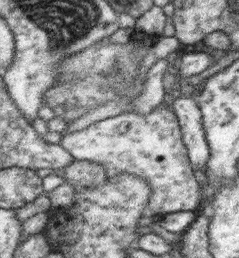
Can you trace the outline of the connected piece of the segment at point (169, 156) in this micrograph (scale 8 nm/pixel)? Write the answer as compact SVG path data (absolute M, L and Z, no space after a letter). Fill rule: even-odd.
M169 100L147 116L127 111L117 117L90 124L84 130L64 134L59 145L69 150L75 160L102 164L108 178L113 178L114 174L138 174L152 189L150 202L142 216L200 209L203 200L201 186L191 168L188 149L182 143L181 129Z

